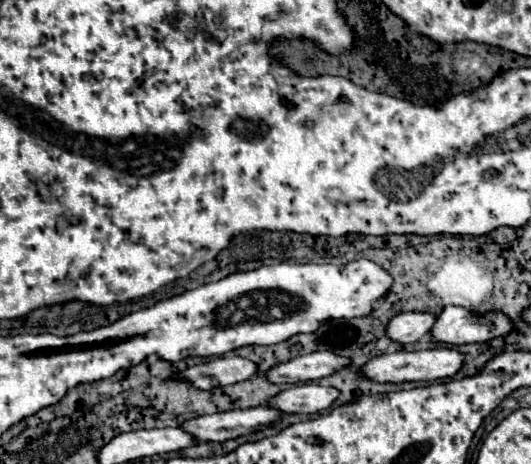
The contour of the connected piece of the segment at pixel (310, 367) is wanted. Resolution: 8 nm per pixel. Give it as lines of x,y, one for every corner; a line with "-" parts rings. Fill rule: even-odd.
316,351
308,355
294,357
286,363
274,365
266,377
268,381
276,385
294,385
294,383
308,383
314,379
322,379
342,367
346,367
350,361
346,357
336,357
334,353
328,355
328,351

